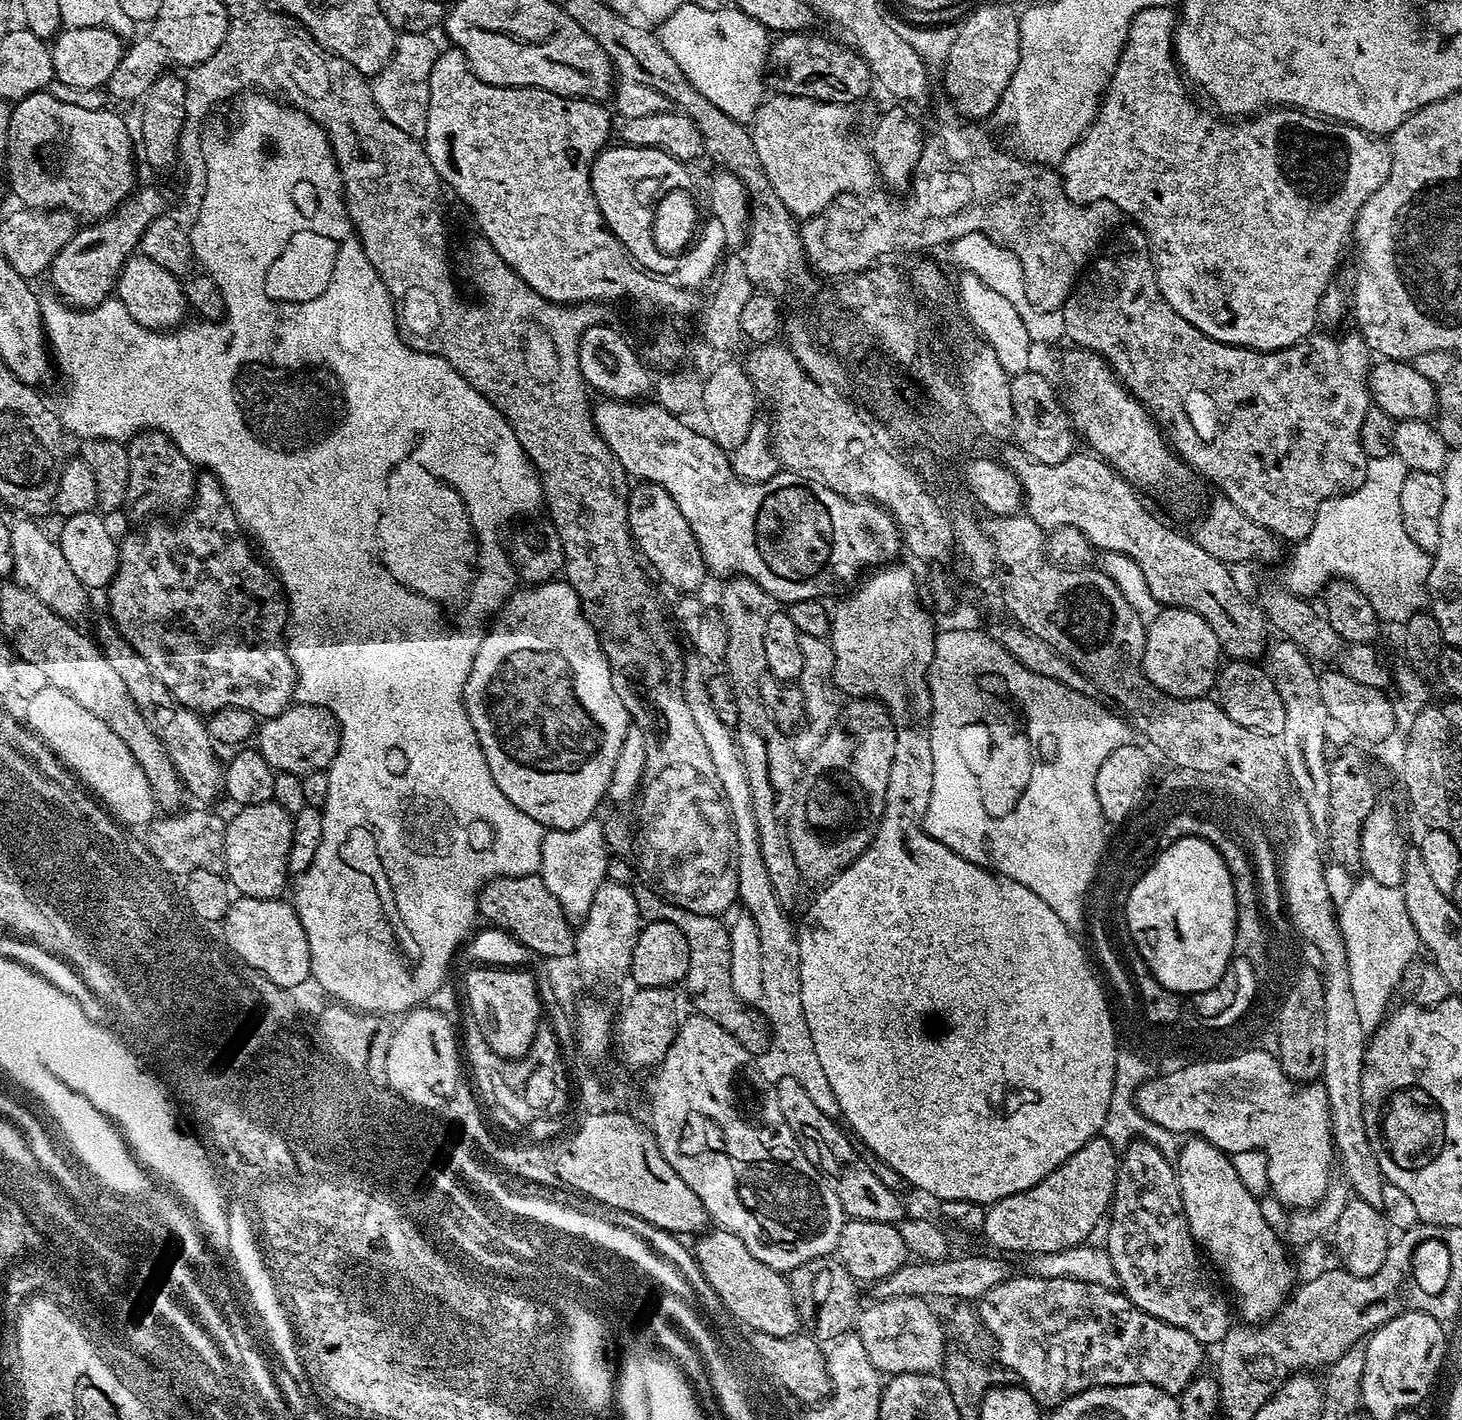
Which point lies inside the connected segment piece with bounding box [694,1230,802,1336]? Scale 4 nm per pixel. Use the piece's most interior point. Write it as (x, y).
(749, 1289)

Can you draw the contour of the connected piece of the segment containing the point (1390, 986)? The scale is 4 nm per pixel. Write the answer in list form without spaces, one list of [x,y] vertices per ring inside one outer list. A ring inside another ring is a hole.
[[[1367,874],[1361,877],[1343,902],[1339,903],[1337,920],[1347,948],[1354,1007],[1357,1008],[1362,1030],[1365,1034],[1371,1034],[1383,1023],[1391,1005],[1390,998],[1412,956],[1420,948],[1417,931],[1410,921],[1399,888],[1384,886]]]

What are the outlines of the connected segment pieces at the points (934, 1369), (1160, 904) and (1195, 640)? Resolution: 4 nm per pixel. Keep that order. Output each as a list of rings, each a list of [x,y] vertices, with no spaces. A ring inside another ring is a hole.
[[[890,1297],[880,1298],[877,1304],[866,1307],[859,1313],[855,1321],[854,1332],[859,1336],[863,1349],[870,1357],[870,1362],[882,1374],[901,1376],[903,1372],[939,1373],[944,1367],[946,1347],[944,1348],[945,1325],[924,1308],[922,1297]]]
[[[1184,836],[1174,843],[1161,847],[1155,859],[1149,864],[1148,868],[1133,883],[1130,890],[1128,901],[1124,910],[1125,922],[1128,924],[1128,934],[1135,942],[1138,953],[1142,954],[1145,959],[1146,966],[1152,972],[1154,978],[1168,988],[1179,994],[1193,994],[1196,992],[1204,992],[1210,990],[1222,978],[1223,972],[1227,970],[1228,964],[1234,957],[1234,934],[1236,933],[1236,899],[1234,898],[1234,886],[1230,878],[1230,870],[1226,870],[1226,862],[1222,858],[1222,854],[1218,854],[1218,850],[1214,846],[1210,846],[1210,842],[1206,842],[1197,836]]]
[[[1171,606],[1161,607],[1151,620],[1144,637],[1144,673],[1148,681],[1177,700],[1194,700],[1211,693],[1222,660],[1222,645],[1211,626],[1192,609]]]

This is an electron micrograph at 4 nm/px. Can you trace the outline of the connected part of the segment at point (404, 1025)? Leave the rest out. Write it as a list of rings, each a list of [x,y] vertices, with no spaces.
[[[417,1006],[403,1017],[404,1020],[395,1029],[392,1037],[391,1075],[392,1081],[404,1095],[411,1097],[411,1102],[418,1102],[421,1106],[436,1104],[447,1096],[456,1096],[458,1085],[461,1083],[460,1062],[462,1064],[462,1052],[458,1047],[458,1032],[452,1024],[440,1012],[428,1008],[432,1006]]]

